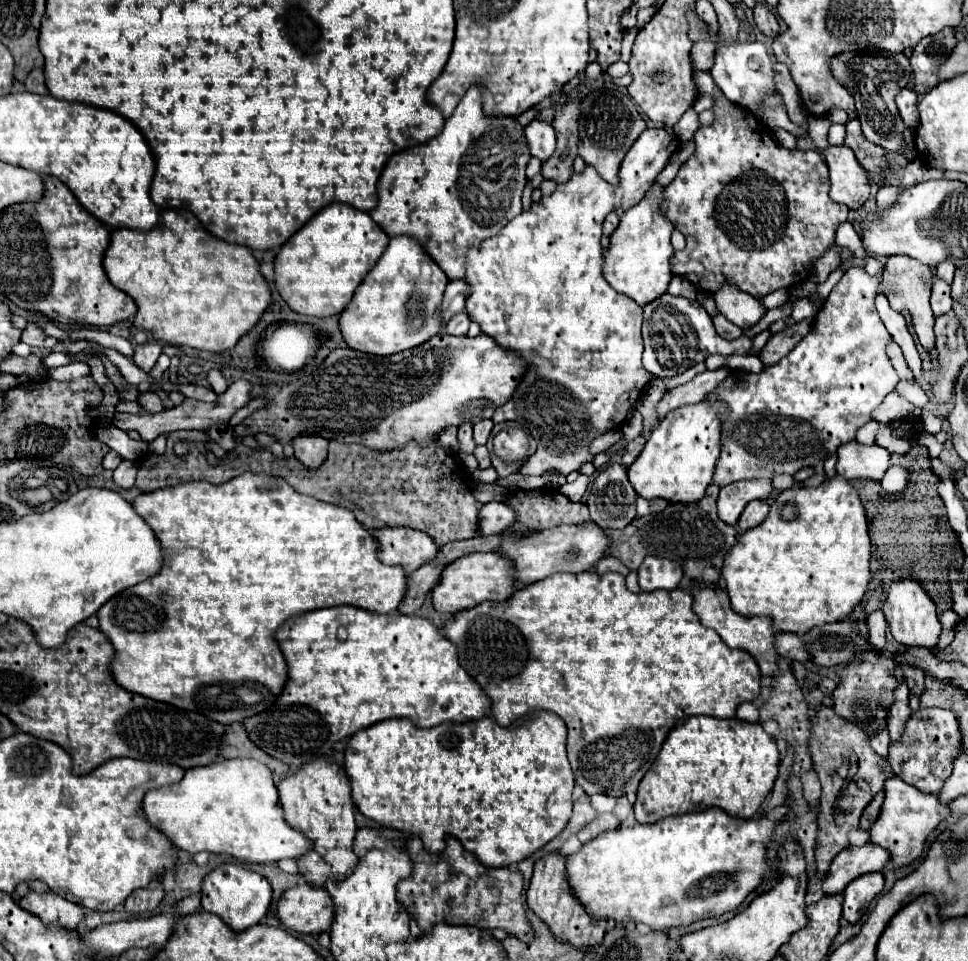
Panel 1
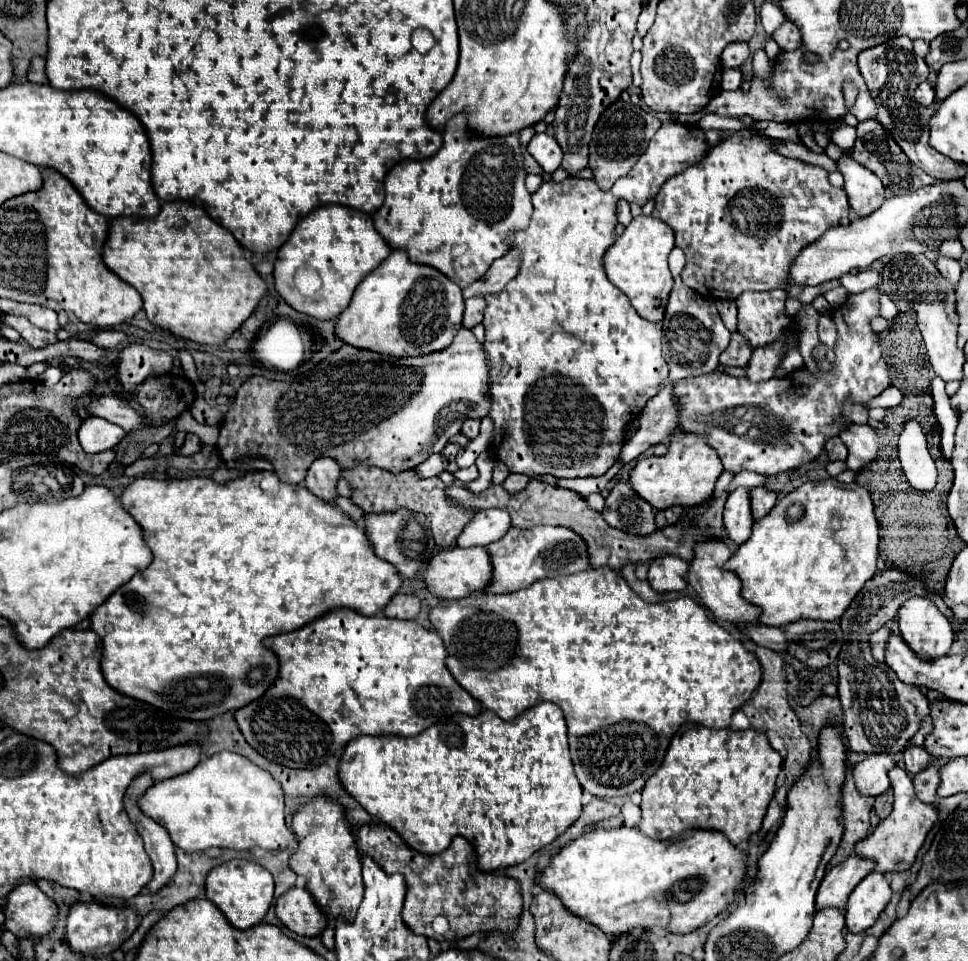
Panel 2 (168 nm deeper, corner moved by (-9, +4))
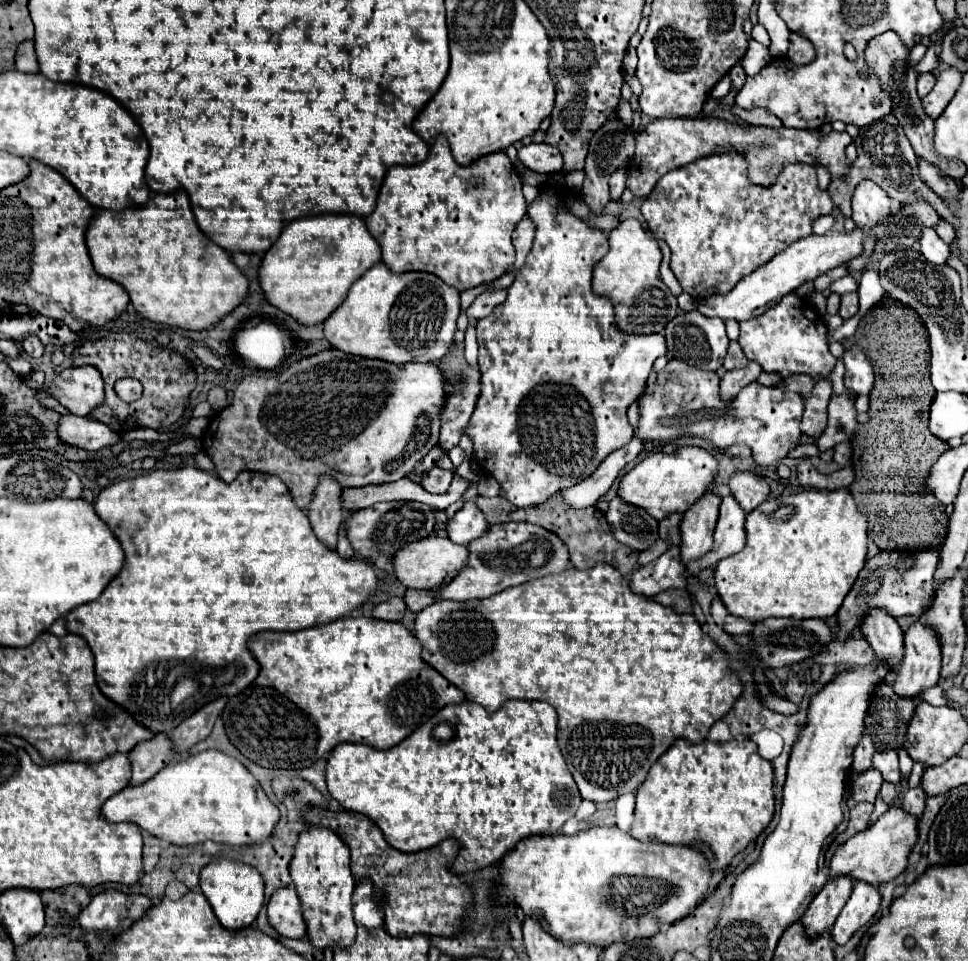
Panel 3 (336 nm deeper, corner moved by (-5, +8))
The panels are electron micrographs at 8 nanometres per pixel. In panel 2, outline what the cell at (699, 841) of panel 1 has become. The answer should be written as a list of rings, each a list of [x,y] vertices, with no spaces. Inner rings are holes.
[[[619,827],[619,829],[595,829],[595,831],[589,831],[589,833],[585,833],[585,835],[577,837],[577,839],[573,839],[571,843],[567,843],[557,855],[551,857],[551,863],[541,871],[537,883],[539,883],[541,889],[545,889],[545,891],[557,895],[557,897],[561,899],[563,907],[565,907],[571,915],[581,917],[583,921],[587,921],[587,923],[599,927],[599,929],[605,931],[605,935],[609,935],[609,937],[619,937],[619,935],[629,933],[629,931],[633,931],[633,929],[637,929],[637,927],[641,927],[641,929],[651,929],[651,927],[657,927],[657,925],[669,929],[671,933],[691,933],[691,931],[695,931],[695,929],[707,925],[717,913],[721,913],[723,909],[727,909],[727,907],[735,901],[735,889],[737,889],[737,885],[741,883],[743,875],[745,875],[745,853],[743,853],[739,847],[733,847],[733,845],[729,843],[729,839],[725,839],[725,837],[723,837],[721,833],[717,833],[717,831],[697,831],[697,829],[693,829],[693,831],[683,833],[683,835],[679,837],[679,841],[675,841],[675,839],[653,841],[653,839],[649,839],[647,835],[643,835],[637,827],[631,827],[631,829],[629,829],[629,827]]]

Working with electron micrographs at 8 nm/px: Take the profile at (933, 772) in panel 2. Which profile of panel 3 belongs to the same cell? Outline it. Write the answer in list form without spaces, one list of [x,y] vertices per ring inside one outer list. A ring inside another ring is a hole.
[[[913,787],[913,789],[907,789],[907,793],[903,795],[903,809],[913,813],[915,817],[921,817],[923,809],[925,809],[925,791],[923,787]]]

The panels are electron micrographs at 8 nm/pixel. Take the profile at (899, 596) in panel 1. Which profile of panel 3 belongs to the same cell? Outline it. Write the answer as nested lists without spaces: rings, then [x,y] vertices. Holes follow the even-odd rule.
[[[913,621],[905,631],[905,659],[895,677],[895,691],[917,697],[923,689],[937,685],[941,671],[941,645],[935,629]]]

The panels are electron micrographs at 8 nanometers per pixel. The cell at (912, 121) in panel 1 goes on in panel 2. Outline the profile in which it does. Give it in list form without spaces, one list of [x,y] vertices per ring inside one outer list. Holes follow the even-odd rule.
[[[925,81],[925,83],[921,83],[919,87],[917,87],[917,91],[915,91],[915,99],[917,99],[917,103],[921,103],[921,105],[931,105],[933,101],[935,101],[935,91],[933,91],[933,87]]]

